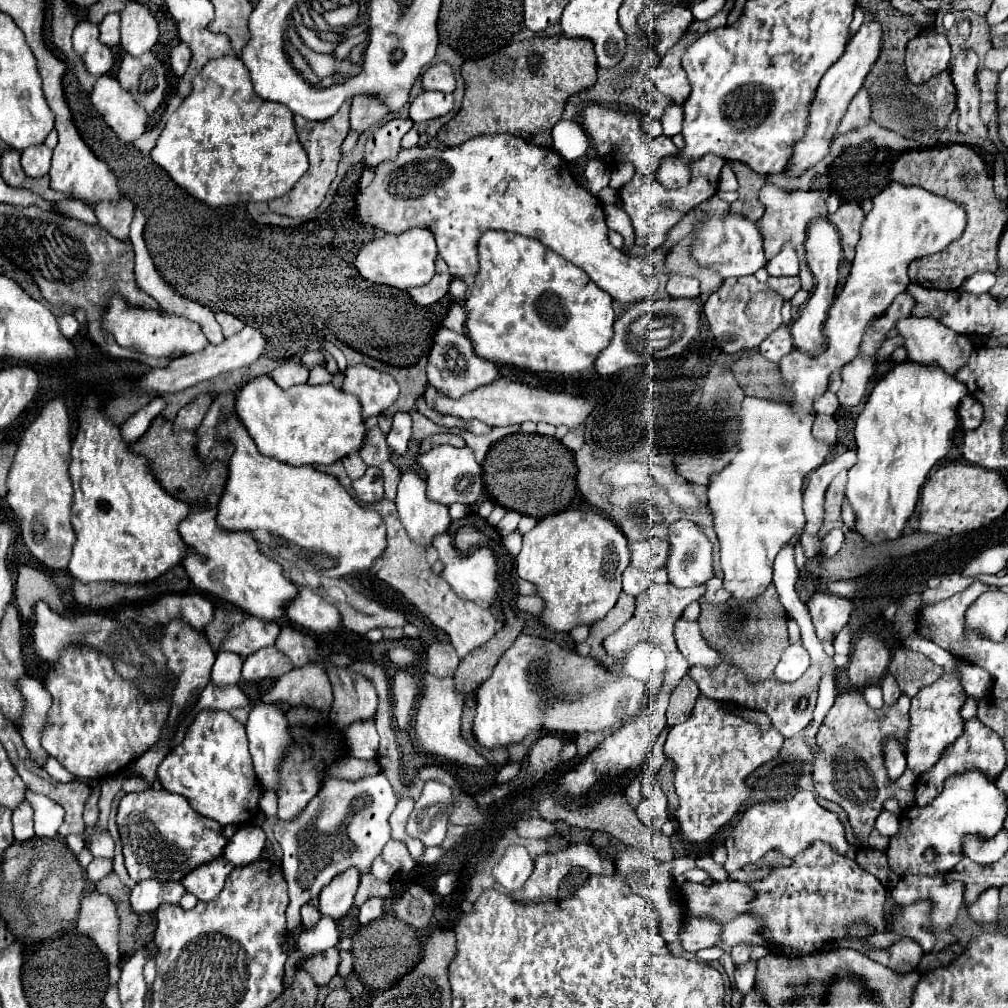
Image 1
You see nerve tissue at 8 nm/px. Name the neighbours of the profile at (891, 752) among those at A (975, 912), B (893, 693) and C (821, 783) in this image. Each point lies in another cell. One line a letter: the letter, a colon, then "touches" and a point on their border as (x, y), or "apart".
A: apart
B: apart
C: touches (883, 756)

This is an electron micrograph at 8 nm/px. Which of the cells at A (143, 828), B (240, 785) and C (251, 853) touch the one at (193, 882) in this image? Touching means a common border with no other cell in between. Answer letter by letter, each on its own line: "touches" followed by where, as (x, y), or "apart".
A: touches (200, 864)
B: apart
C: touches (228, 861)

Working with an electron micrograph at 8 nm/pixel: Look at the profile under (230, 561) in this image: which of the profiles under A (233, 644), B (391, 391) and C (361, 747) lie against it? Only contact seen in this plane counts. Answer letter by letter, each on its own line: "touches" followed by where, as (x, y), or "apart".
A: touches (262, 621)
B: apart
C: apart

